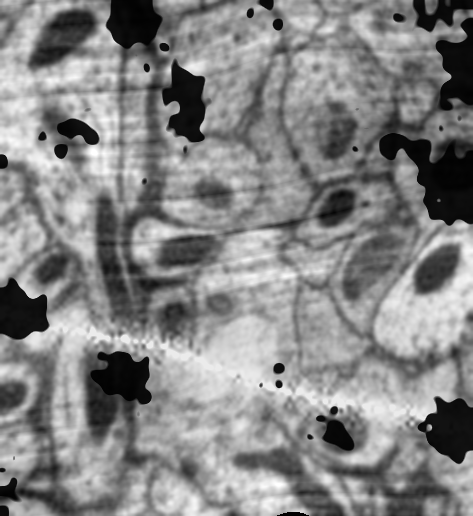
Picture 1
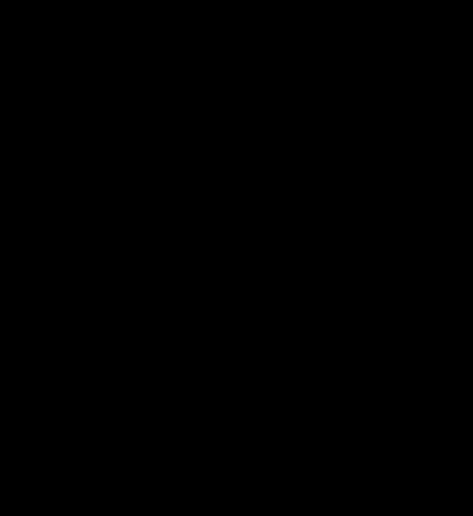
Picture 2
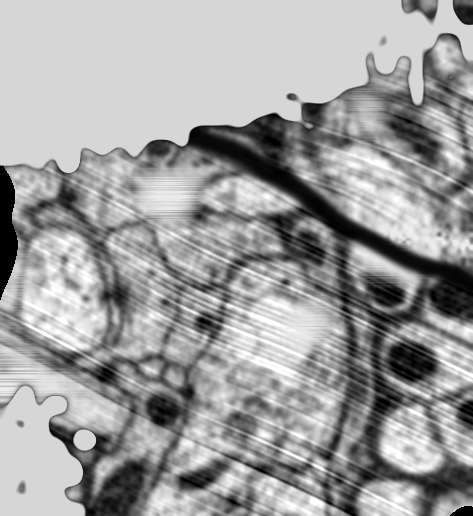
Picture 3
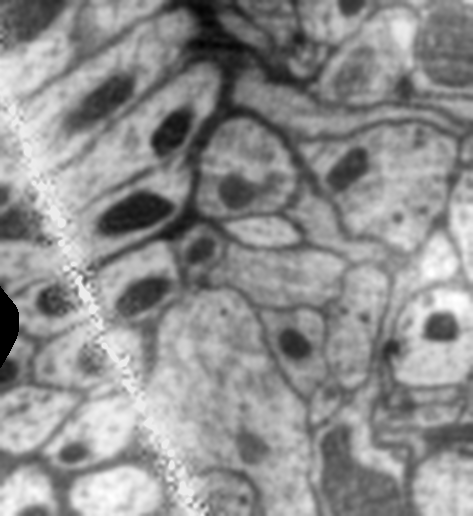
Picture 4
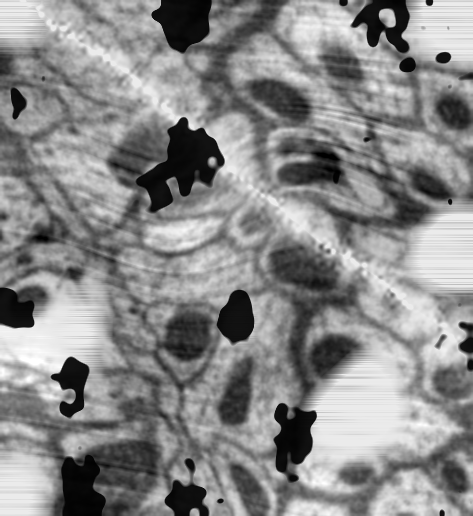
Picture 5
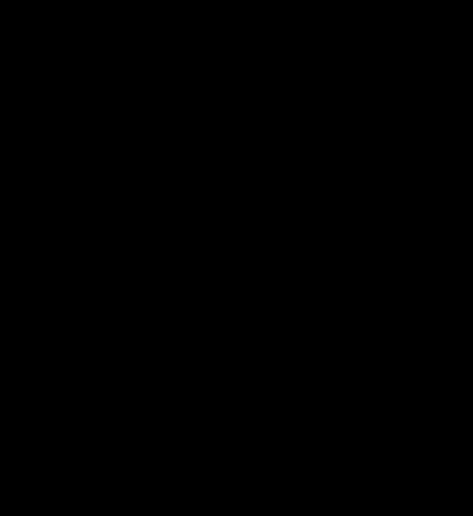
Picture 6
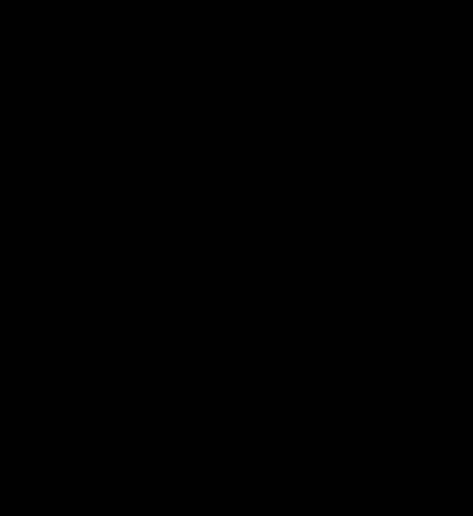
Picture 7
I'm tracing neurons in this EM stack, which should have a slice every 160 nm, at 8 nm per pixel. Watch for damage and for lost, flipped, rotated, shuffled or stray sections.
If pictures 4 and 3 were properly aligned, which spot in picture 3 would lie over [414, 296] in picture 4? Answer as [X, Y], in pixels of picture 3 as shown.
[92, 256]

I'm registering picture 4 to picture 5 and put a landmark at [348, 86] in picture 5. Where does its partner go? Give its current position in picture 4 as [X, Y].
[133, 93]

